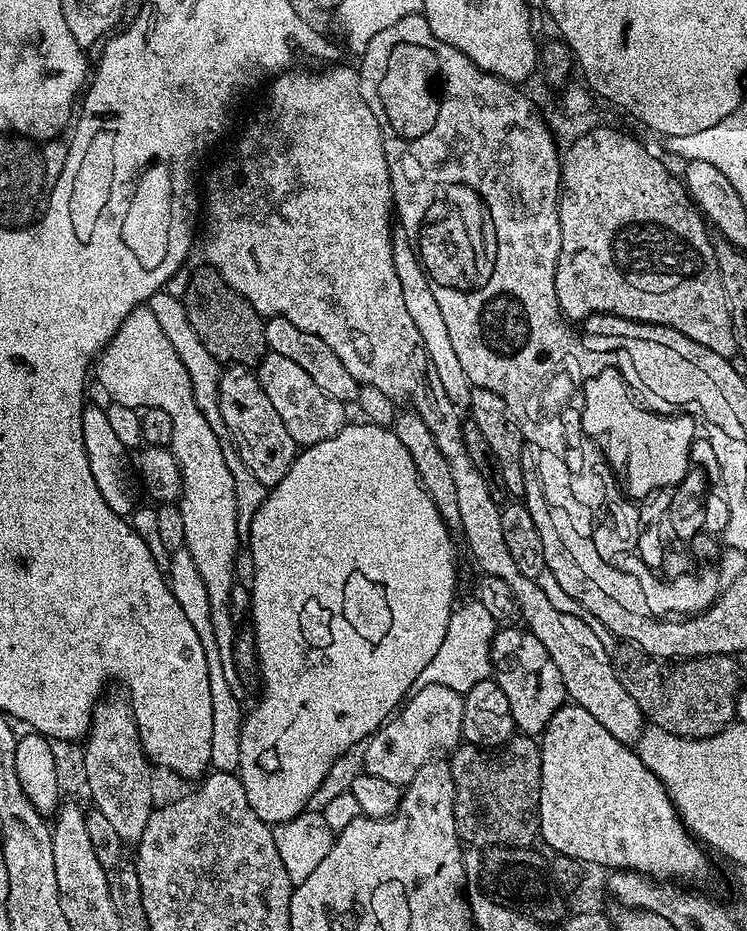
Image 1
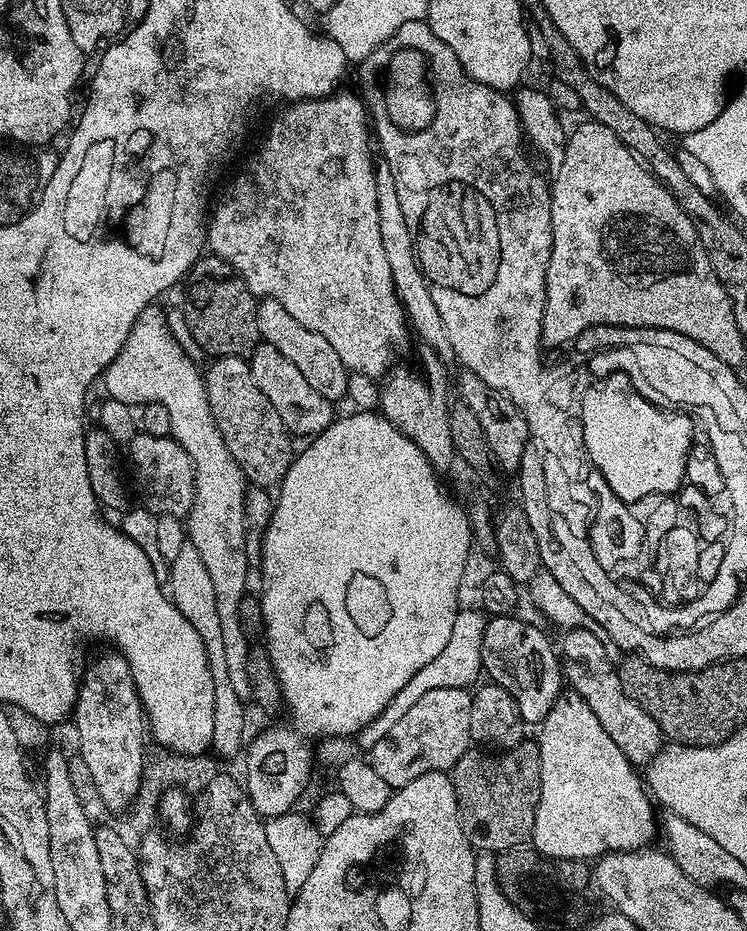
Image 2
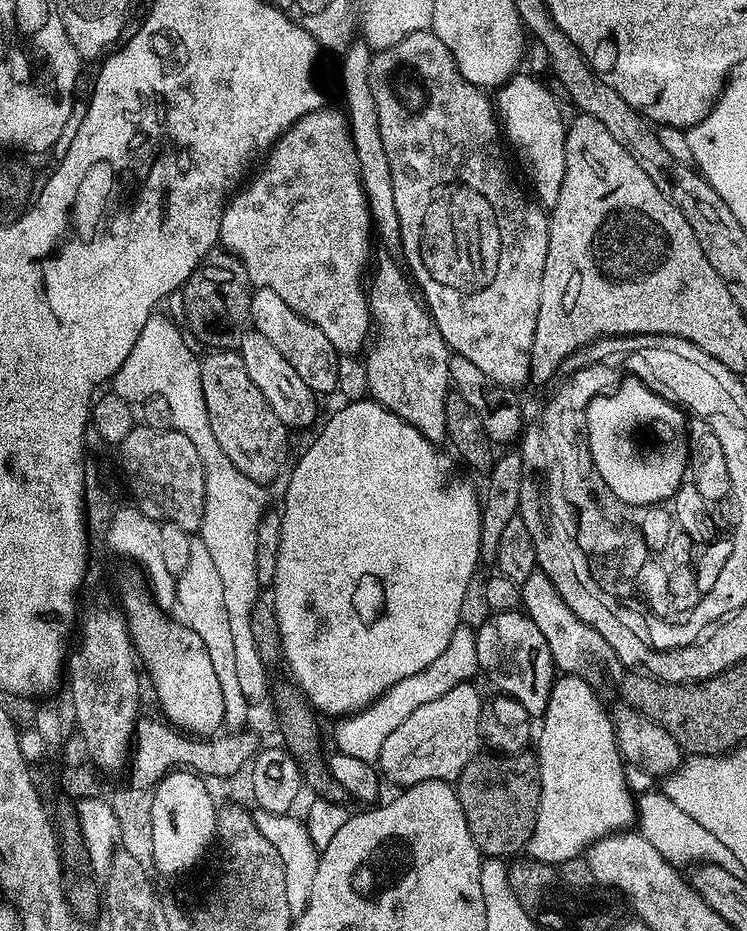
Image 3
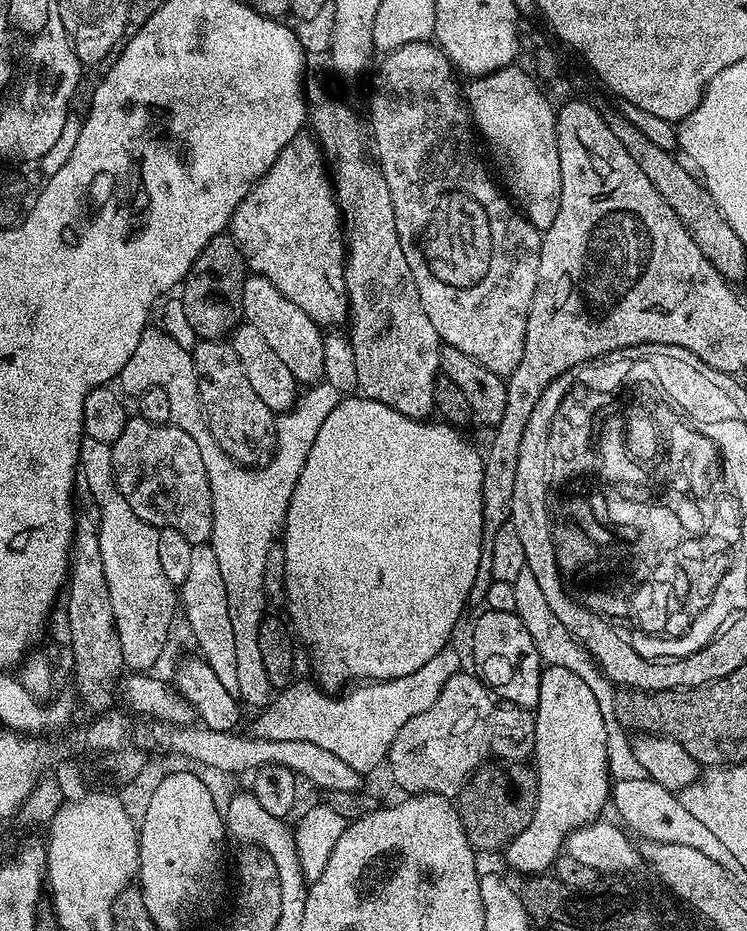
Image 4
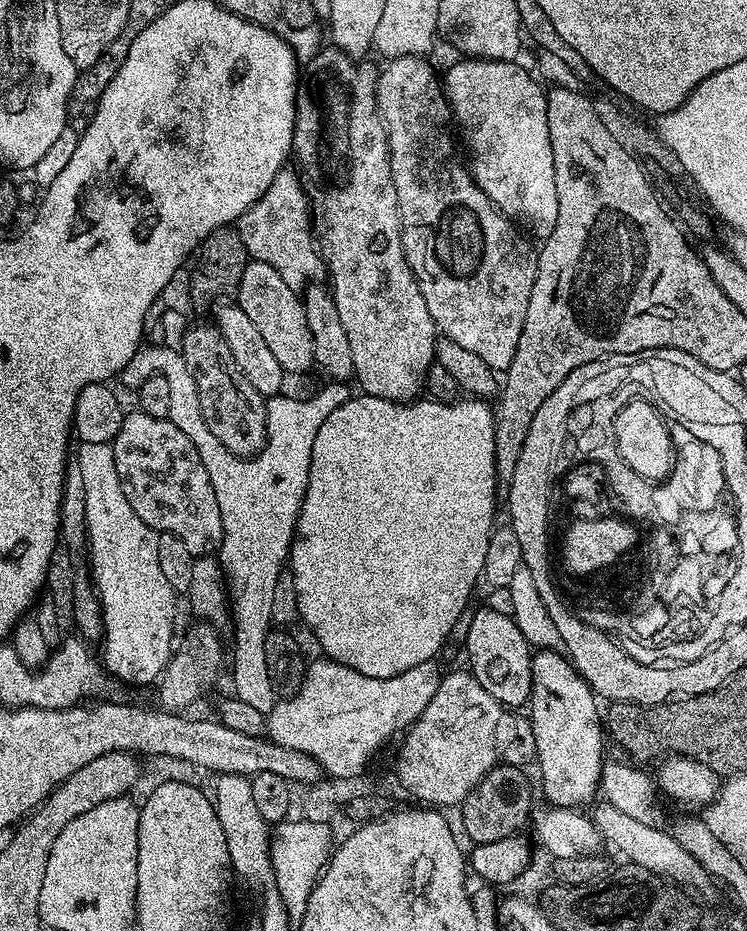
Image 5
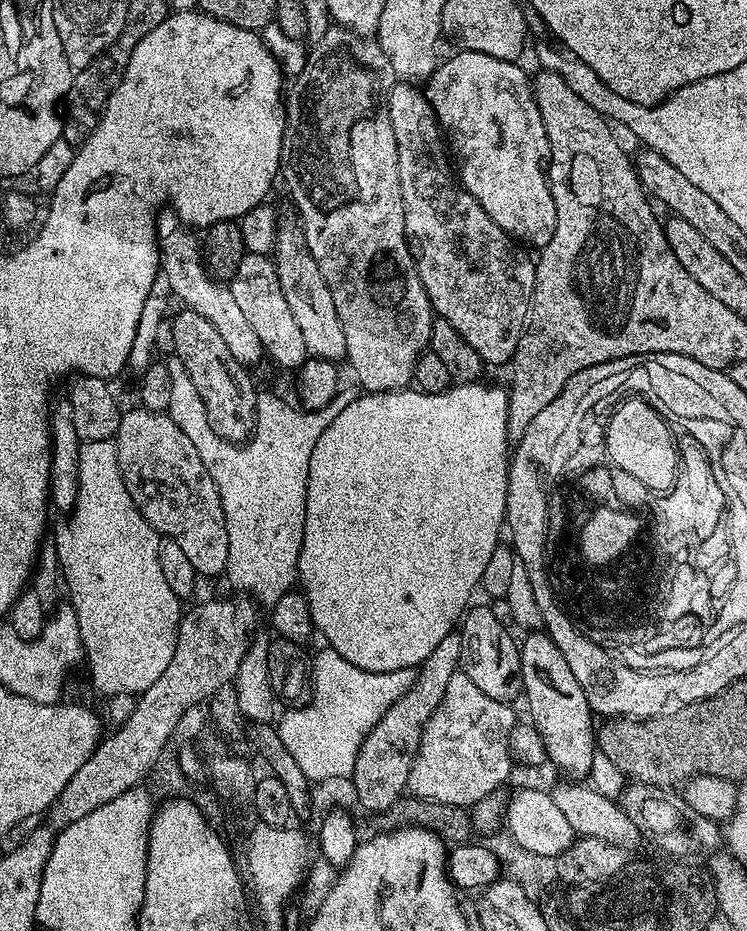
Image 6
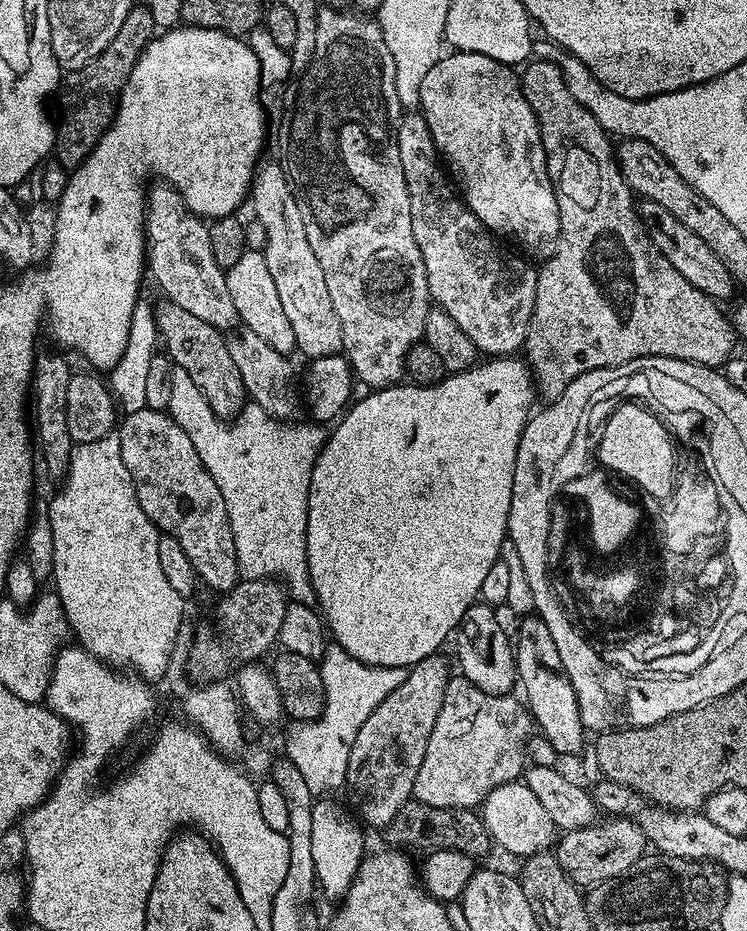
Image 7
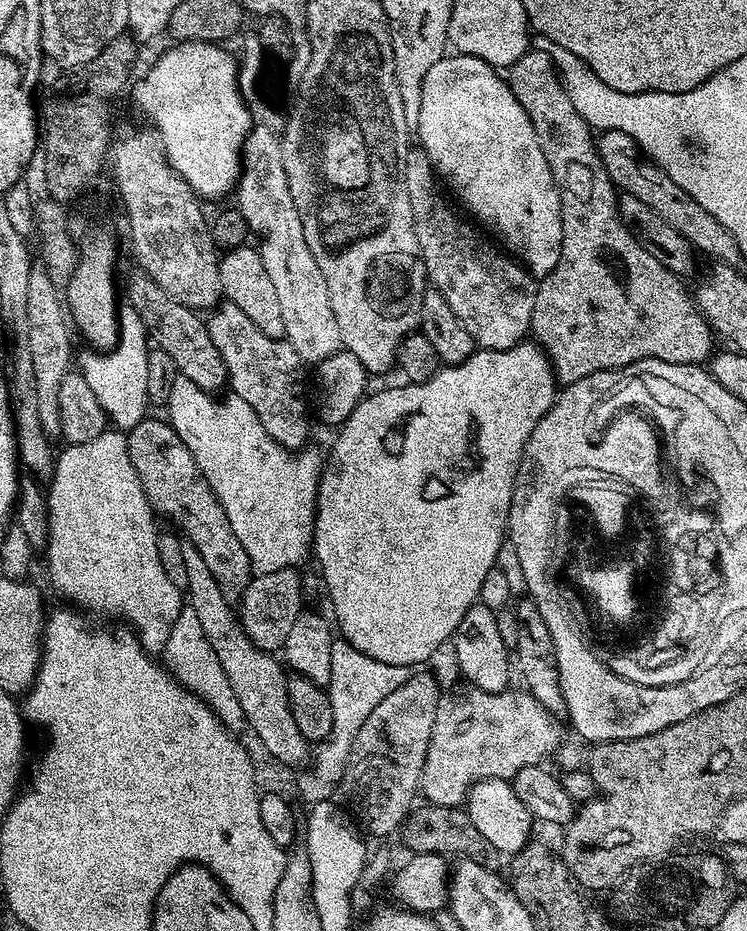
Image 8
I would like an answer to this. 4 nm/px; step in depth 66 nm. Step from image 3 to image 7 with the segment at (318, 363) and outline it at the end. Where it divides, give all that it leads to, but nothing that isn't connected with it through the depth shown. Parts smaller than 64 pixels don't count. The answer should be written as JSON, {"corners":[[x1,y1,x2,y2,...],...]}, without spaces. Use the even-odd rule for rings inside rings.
{"corners":[[245,250,233,262,226,272,226,286,230,286,230,298,234,301,236,319,247,331,258,334,266,346,274,346,274,350,285,354,297,351,294,329,286,319,282,310,282,301,278,298,278,286,274,286,274,278,266,266,263,251]]}

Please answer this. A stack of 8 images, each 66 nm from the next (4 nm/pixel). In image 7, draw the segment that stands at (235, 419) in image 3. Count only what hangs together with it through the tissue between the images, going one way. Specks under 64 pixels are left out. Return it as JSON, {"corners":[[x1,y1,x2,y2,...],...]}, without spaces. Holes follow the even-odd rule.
{"corners":[[164,298,161,304,155,305,156,330,162,341,163,351,171,358,177,368,190,374,190,382,198,386,202,398,214,410,214,414,229,422,240,415,246,403,246,393,242,374,238,374,238,366,234,366,234,358,230,358,228,340,221,329,210,326,210,322,202,322,195,314,182,310,174,301]]}

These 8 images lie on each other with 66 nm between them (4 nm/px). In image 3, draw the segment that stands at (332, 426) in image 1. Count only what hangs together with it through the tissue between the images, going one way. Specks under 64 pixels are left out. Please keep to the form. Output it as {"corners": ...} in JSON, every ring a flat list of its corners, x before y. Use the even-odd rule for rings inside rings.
{"corners":[[255,330,245,332,238,351,242,362,246,362,246,374,250,374,250,382,262,390,262,398,270,402,270,410,278,414,288,429,304,428,315,422,317,393,312,392,302,378,298,378,298,370,294,370,294,366,282,358,279,350,262,333]]}

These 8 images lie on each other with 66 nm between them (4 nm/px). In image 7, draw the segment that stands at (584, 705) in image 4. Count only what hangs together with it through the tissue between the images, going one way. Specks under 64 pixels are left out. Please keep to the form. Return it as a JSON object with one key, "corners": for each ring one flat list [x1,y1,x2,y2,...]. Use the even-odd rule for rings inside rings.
{"corners":[[529,614,519,624,520,629,516,636,514,632,516,675,519,687,528,691,526,707,532,713,535,727,553,744,558,753,579,753,585,747,586,729,580,720,580,707,574,694,574,686,570,686,570,678,562,666,562,658,558,658,558,646,554,646,554,638,540,616]]}

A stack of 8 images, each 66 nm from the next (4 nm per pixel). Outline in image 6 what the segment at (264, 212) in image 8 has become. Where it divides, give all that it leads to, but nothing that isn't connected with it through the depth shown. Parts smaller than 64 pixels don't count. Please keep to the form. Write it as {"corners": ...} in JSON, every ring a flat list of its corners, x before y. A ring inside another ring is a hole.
{"corners":[[281,227,277,231,274,263,278,270,278,282,282,282,282,294,286,294,286,303,302,329,302,339,306,342,309,357,343,361,346,357,346,334,342,334,342,322,338,322,334,298,330,298,330,286,326,286,326,278,322,278,322,270,318,270,318,262,314,262,309,254,297,227]]}

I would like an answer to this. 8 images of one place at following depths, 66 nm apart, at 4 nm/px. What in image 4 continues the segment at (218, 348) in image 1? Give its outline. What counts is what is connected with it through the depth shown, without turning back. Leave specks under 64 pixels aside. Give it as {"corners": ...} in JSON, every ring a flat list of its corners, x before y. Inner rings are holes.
{"corners":[[221,234,210,238,206,250,198,254,192,269,182,281,182,299,185,304,186,320,193,327,200,340,224,340,240,327,242,310,242,290,246,265,244,255,232,241,231,235]]}

